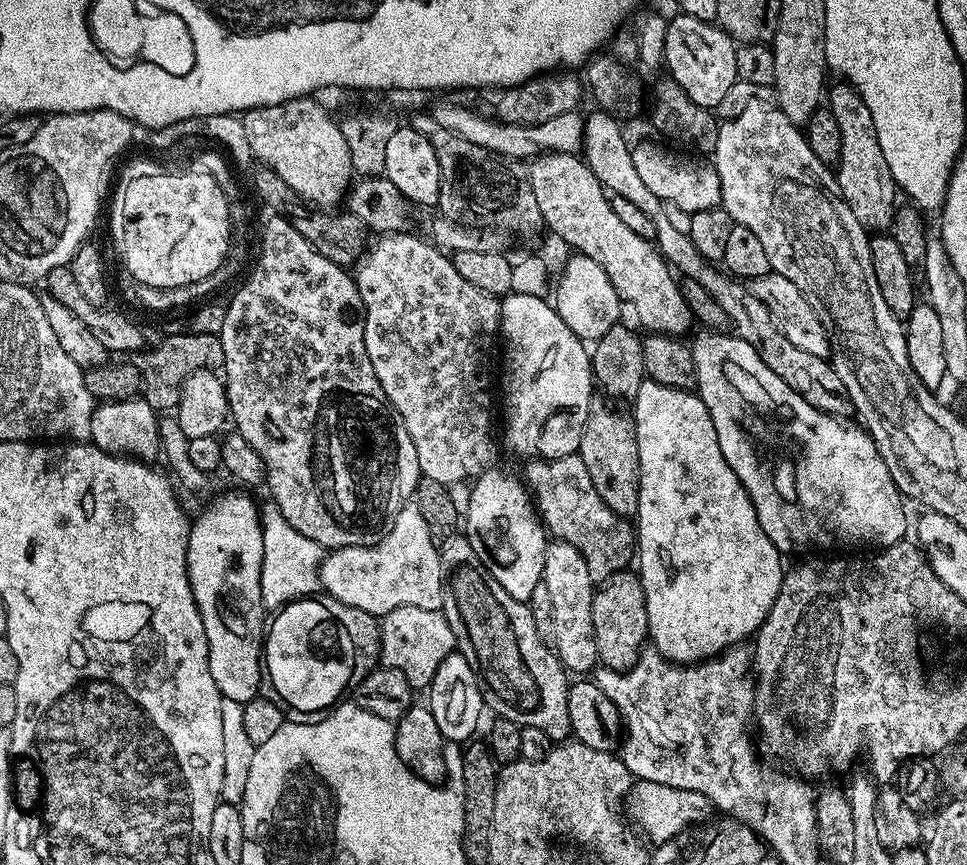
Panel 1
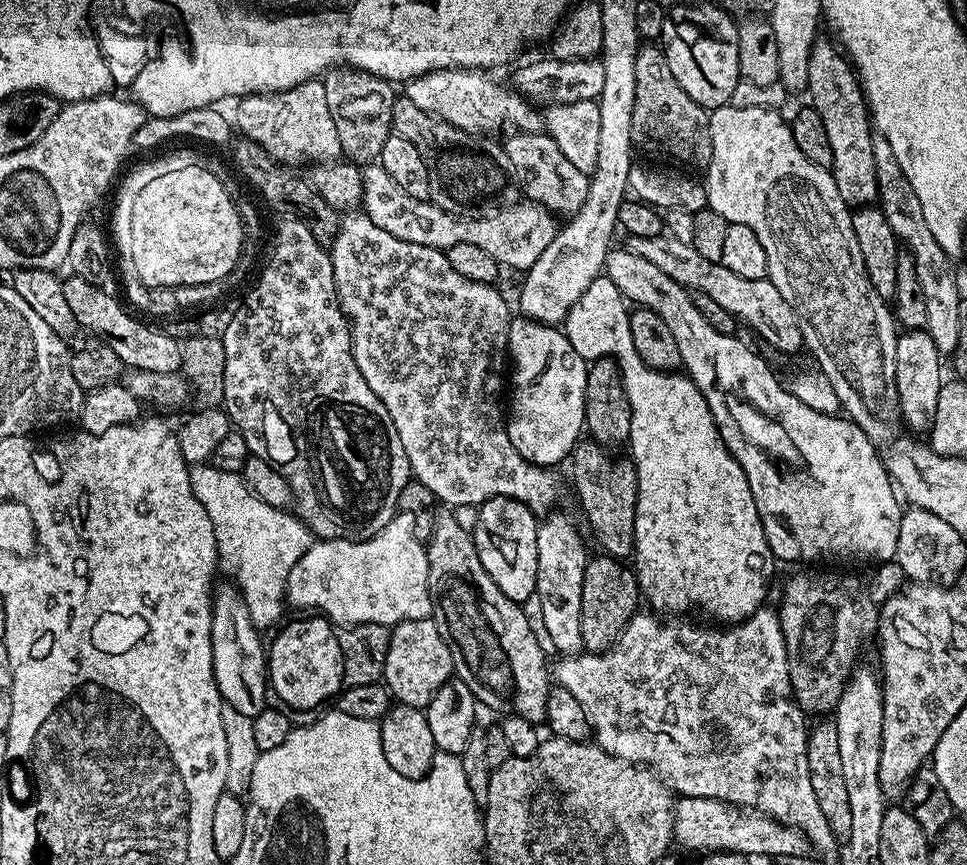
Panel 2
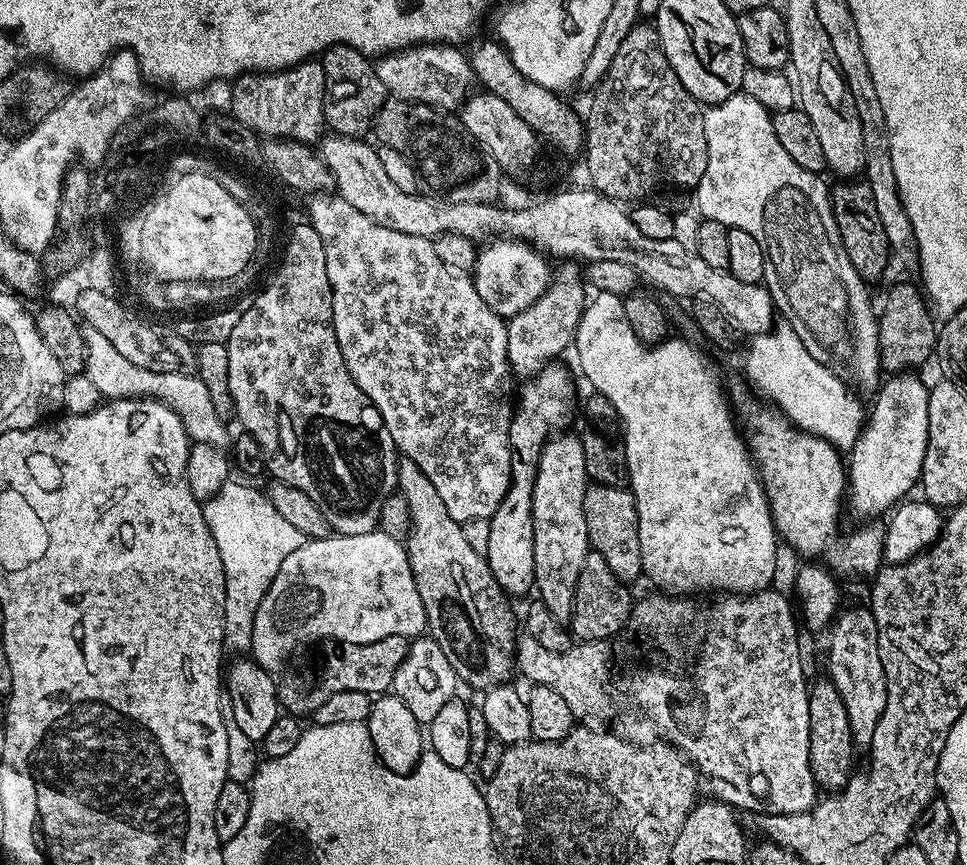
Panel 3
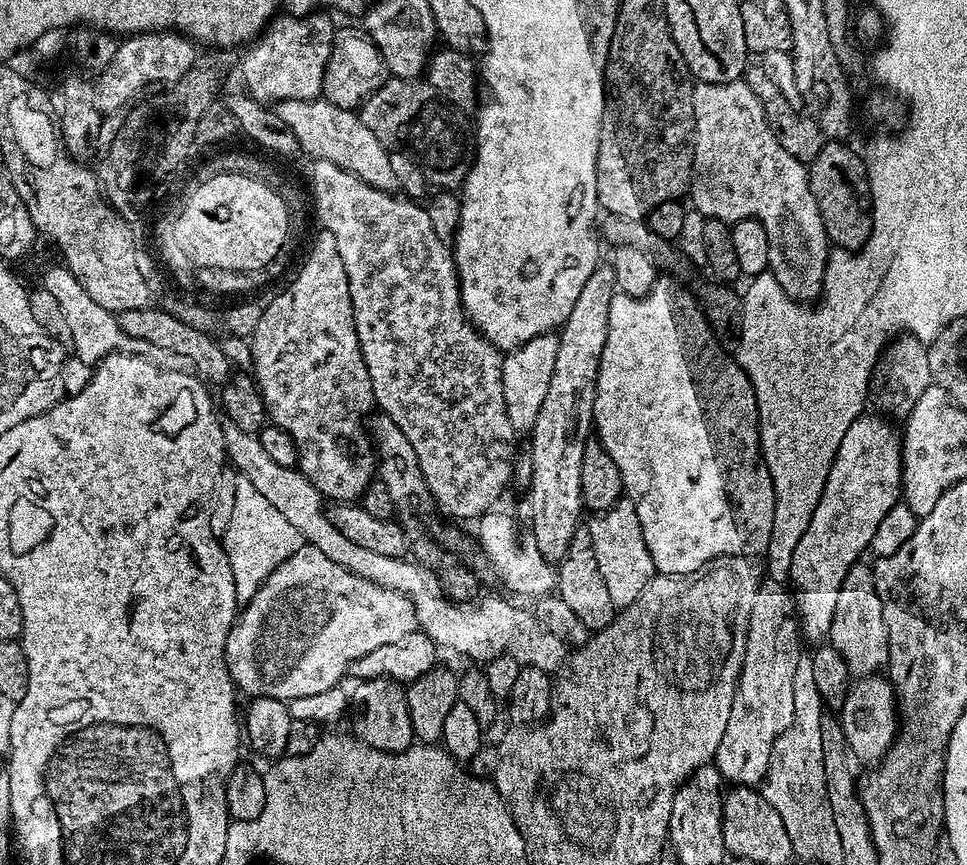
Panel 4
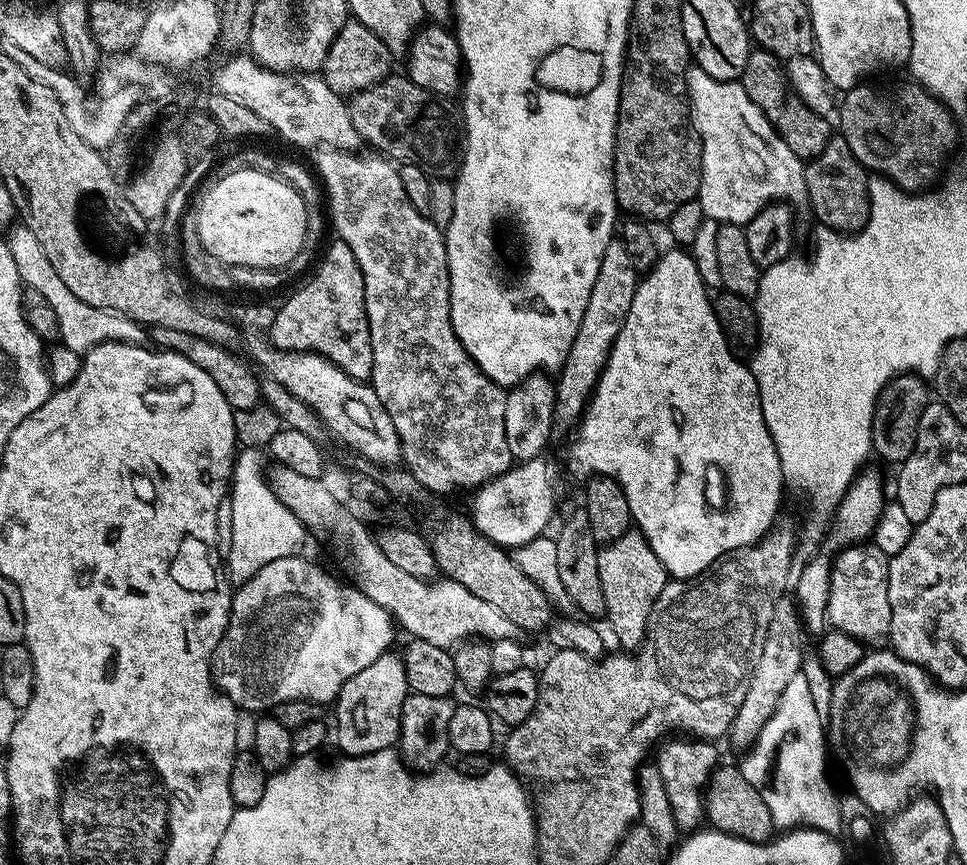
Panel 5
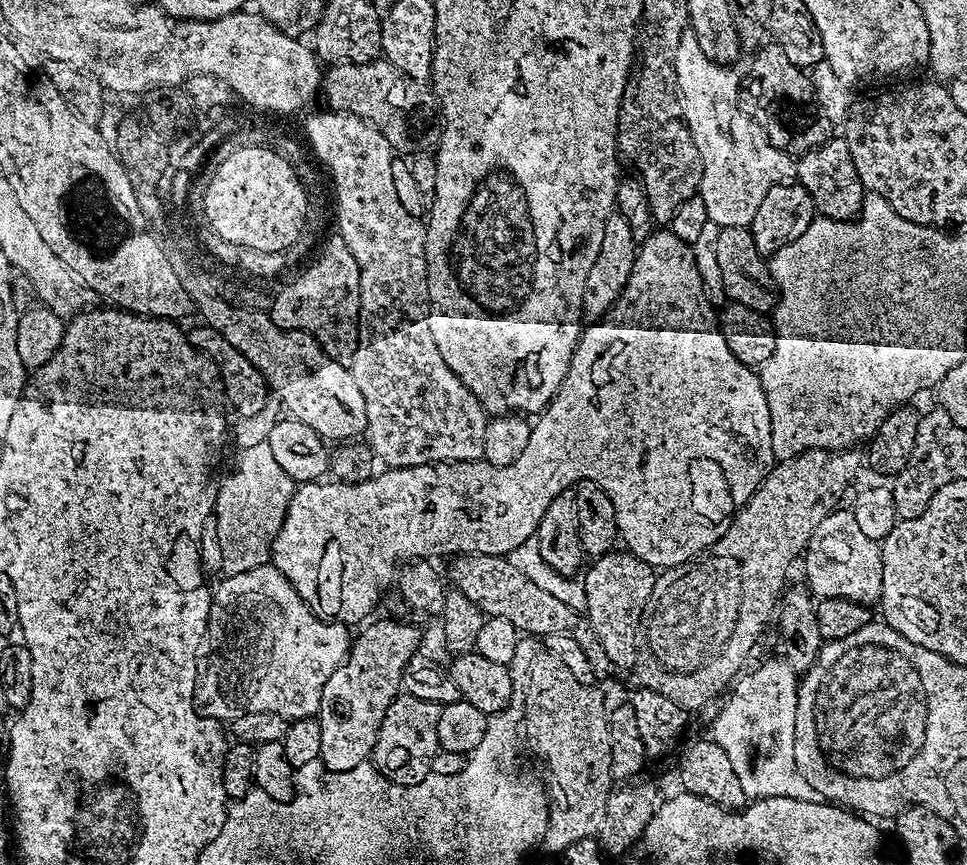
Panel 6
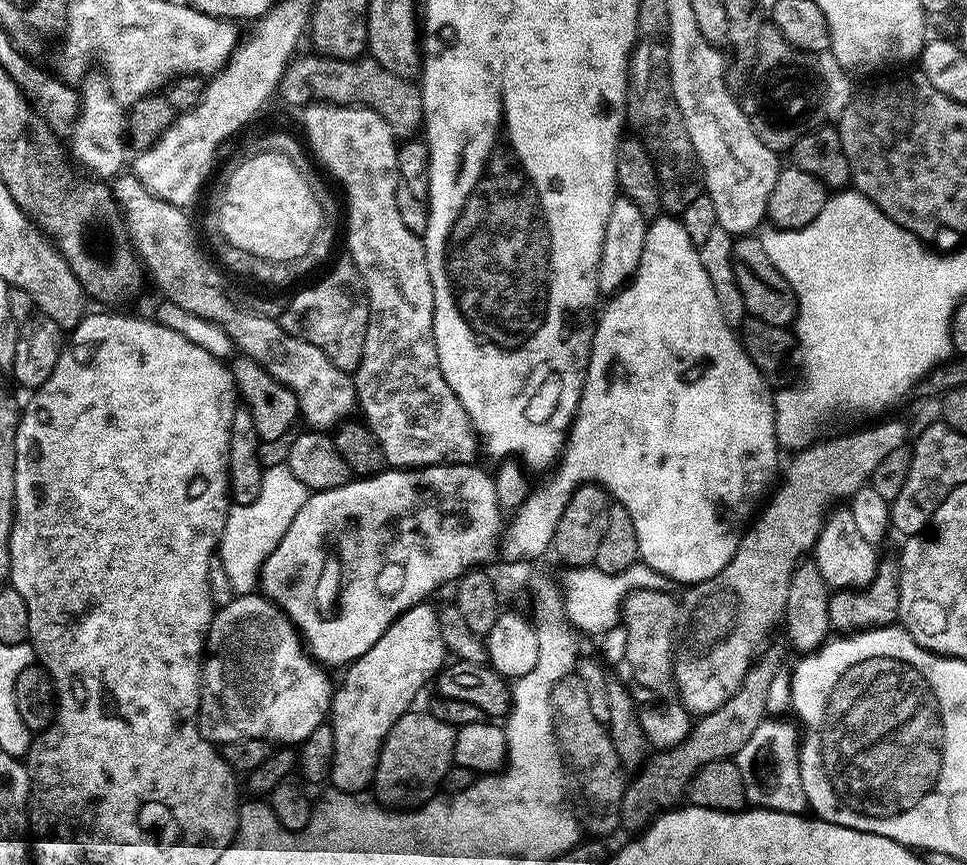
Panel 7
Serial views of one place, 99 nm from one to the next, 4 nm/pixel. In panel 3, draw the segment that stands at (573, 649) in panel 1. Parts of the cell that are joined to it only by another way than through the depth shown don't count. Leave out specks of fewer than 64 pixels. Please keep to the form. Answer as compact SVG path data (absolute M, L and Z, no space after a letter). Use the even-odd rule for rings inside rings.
M569 430L548 437L542 454L538 458L538 474L532 484L532 525L534 526L534 592L541 602L546 604L551 619L558 622L571 621L574 610L574 594L578 586L578 574L582 574L582 562L590 551L586 514L584 513L584 495L590 483L586 474L586 454L583 439Z

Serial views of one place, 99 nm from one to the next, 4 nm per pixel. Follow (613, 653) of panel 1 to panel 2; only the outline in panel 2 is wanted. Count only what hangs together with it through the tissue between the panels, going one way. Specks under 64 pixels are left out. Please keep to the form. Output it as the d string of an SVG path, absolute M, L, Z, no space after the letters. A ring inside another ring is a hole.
M607 554L593 555L582 582L582 640L584 652L605 652L616 643L624 627L631 622L642 604L636 573L627 563Z

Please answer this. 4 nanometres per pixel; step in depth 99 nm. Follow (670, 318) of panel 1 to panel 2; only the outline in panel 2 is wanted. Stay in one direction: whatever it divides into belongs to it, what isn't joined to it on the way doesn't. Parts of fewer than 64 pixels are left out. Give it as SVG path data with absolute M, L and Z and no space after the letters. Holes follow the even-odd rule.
M520 130L507 136L510 137L506 142L503 141L502 147L511 162L519 191L533 204L541 204L553 214L560 214L564 208L565 217L573 217L586 200L590 176L578 170L566 155L562 154L554 138L543 131Z

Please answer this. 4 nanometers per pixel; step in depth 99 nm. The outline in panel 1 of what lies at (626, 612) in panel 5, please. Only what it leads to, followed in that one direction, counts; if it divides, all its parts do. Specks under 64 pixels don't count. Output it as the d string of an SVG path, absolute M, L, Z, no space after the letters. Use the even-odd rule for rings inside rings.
M593 407L588 413L588 421L582 430L578 454L586 474L598 492L598 498L610 506L618 515L632 518L636 515L638 494L640 493L640 463L638 462L638 442L636 428L631 415L611 412L608 408Z

